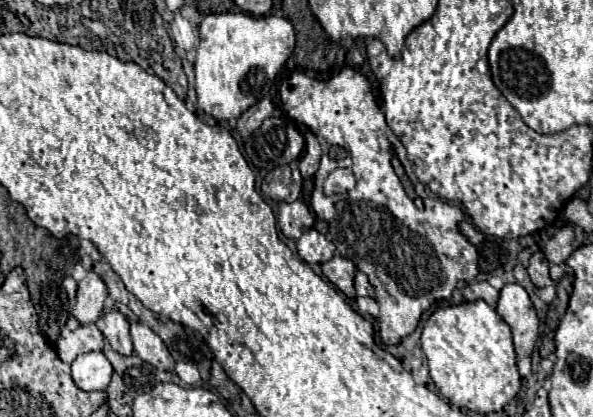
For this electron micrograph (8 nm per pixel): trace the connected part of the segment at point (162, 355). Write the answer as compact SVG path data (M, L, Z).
M132 322L130 336L134 342L134 354L140 356L144 362L152 364L158 370L166 370L174 374L174 358L168 352L166 344L162 348L162 338L156 336L148 326L140 322Z

